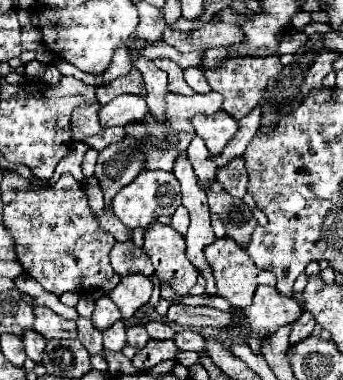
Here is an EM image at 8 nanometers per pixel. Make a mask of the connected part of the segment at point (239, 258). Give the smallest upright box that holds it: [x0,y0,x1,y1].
[204,237,276,309]

